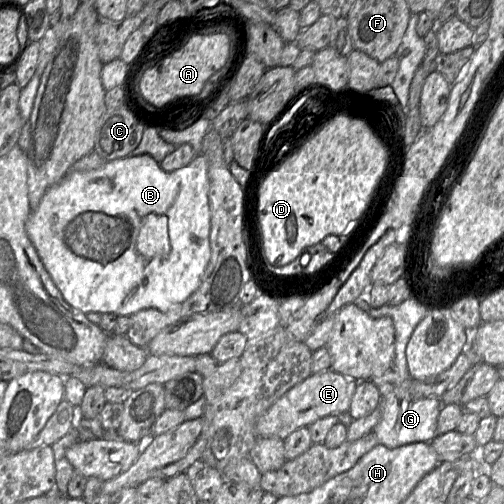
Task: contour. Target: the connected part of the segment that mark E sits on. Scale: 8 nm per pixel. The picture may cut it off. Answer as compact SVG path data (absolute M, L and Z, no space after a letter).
M332 369L310 375L287 391L258 418L255 426L258 437L274 437L284 440L295 430L308 427L320 418L329 415L346 415L358 382Z

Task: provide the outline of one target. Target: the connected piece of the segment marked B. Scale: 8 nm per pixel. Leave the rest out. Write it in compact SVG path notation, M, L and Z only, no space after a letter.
M131 154L125 158L107 161L100 169L83 172L69 171L59 183L51 186L45 192L37 209L30 212L26 221L26 233L62 297L72 307L85 314L100 312L113 313L117 316L131 316L148 308L168 312L172 308L180 306L199 288L210 261L211 217L208 194L208 160L203 154L197 154L187 166L172 172L164 171L160 163L148 154Z

